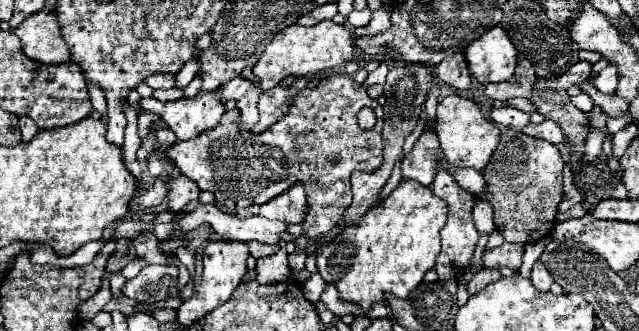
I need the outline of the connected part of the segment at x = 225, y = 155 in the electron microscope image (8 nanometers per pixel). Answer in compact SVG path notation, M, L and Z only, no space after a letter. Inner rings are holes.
M346 74L330 76L324 78L314 90L304 88L290 106L289 113L270 128L270 132L264 132L262 140L254 140L250 132L240 134L238 130L238 108L228 110L216 128L206 130L204 134L198 134L196 138L190 138L190 142L174 142L168 150L166 156L180 168L184 176L194 180L200 190L210 190L216 194L216 200L230 210L242 208L248 204L264 204L270 198L278 196L280 192L288 190L294 182L304 182L306 194L308 194L309 211L305 217L302 234L304 236L320 236L328 232L342 216L344 208L352 204L352 190L350 190L350 174L354 170L364 170L364 172L374 172L382 164L382 106L372 100L366 90L362 90L352 78ZM370 106L376 112L376 126L372 130L362 130L358 126L358 112Z

